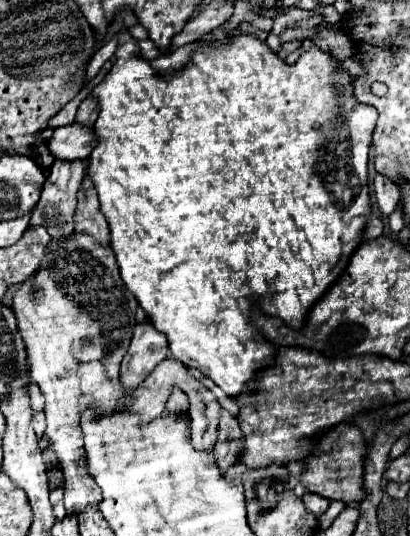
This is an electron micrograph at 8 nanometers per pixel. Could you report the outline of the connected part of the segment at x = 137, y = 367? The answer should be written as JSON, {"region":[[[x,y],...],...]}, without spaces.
{"region":[[[146,318],[136,324],[130,348],[122,360],[122,386],[126,390],[136,388],[144,382],[144,378],[170,354],[168,340],[162,332],[158,332],[152,322]]]}

